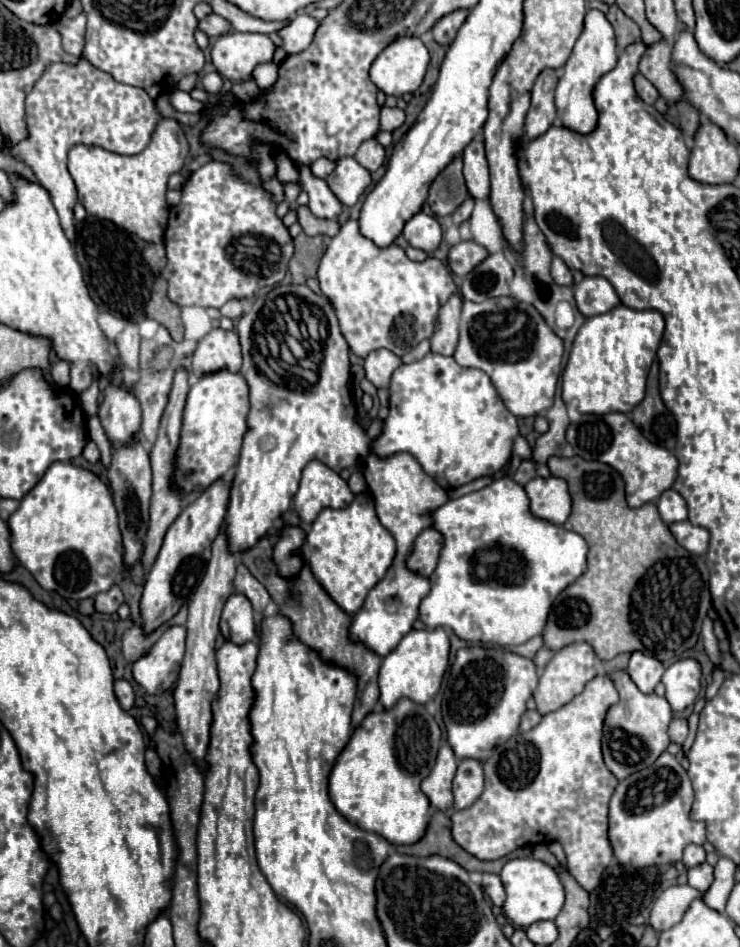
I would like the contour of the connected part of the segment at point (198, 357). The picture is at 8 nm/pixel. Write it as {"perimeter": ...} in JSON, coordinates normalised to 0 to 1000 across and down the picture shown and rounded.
{"perimeter":[[[288,346],[266,365],[261,374],[261,393],[266,397],[309,391],[326,391],[326,367],[318,348]]]}

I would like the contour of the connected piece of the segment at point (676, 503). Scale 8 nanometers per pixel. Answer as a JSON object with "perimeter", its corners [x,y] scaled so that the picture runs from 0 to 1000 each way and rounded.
{"perimeter":[[[909,515],[899,517],[891,524],[888,536],[891,536],[891,543],[893,543],[893,547],[896,547],[899,553],[928,549],[928,532],[926,532],[923,524],[915,517],[909,517]]]}

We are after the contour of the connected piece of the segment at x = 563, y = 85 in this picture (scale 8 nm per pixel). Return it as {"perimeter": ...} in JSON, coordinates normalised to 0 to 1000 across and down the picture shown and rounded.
{"perimeter":[[[799,8],[791,17],[791,27],[785,38],[777,44],[777,51],[761,70],[761,78],[755,82],[753,95],[750,95],[750,112],[753,112],[753,131],[766,133],[777,139],[793,141],[804,135],[807,129],[807,116],[801,112],[801,91],[807,84],[828,74],[834,70],[834,46],[831,46],[831,34],[826,23],[812,11]]]}

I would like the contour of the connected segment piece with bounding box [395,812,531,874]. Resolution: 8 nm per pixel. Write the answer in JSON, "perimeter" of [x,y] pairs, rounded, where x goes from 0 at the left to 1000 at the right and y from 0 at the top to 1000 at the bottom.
{"perimeter":[[[585,857],[582,866],[580,866],[580,876],[574,879],[574,885],[569,885],[569,889],[561,889],[558,893],[534,893],[534,898],[542,902],[558,902],[558,904],[593,902],[593,904],[601,904],[607,908],[615,908],[631,921],[666,921],[666,923],[674,923],[677,914],[682,910],[688,910],[691,906],[709,906],[718,902],[718,895],[709,893],[709,895],[696,898],[693,902],[688,902],[682,906],[674,906],[674,908],[664,908],[664,910],[645,908],[612,889],[609,866],[607,866],[604,857]]]}

